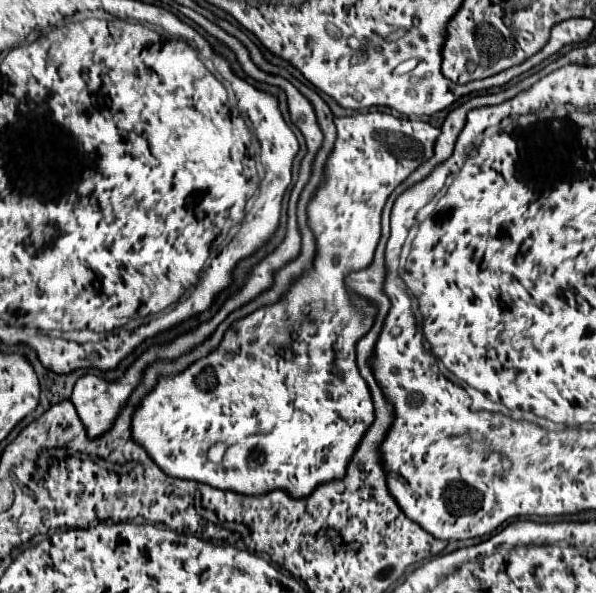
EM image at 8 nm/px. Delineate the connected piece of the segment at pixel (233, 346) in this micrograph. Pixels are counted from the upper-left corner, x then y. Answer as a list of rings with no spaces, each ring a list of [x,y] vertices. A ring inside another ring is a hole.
[[[382,111],[338,117],[334,125],[336,143],[324,165],[324,181],[306,207],[308,227],[316,239],[312,269],[304,271],[304,275],[292,283],[288,295],[276,305],[260,307],[248,317],[234,321],[220,345],[206,357],[194,361],[178,375],[160,377],[156,387],[142,397],[132,415],[132,439],[146,449],[148,457],[168,477],[198,481],[240,495],[266,495],[282,489],[294,499],[302,499],[312,495],[322,483],[344,479],[354,451],[374,423],[374,401],[356,367],[356,343],[372,327],[378,307],[362,295],[352,293],[344,279],[352,271],[366,269],[372,263],[380,241],[380,213],[386,199],[410,173],[434,155],[440,129],[420,119],[394,117]],[[300,317],[306,317],[304,323],[296,329],[288,329],[288,325]],[[284,341],[294,345],[294,355],[292,351],[280,353],[274,347],[274,343]],[[218,441],[226,441],[230,447],[222,463],[210,463],[206,453],[210,445]]]

